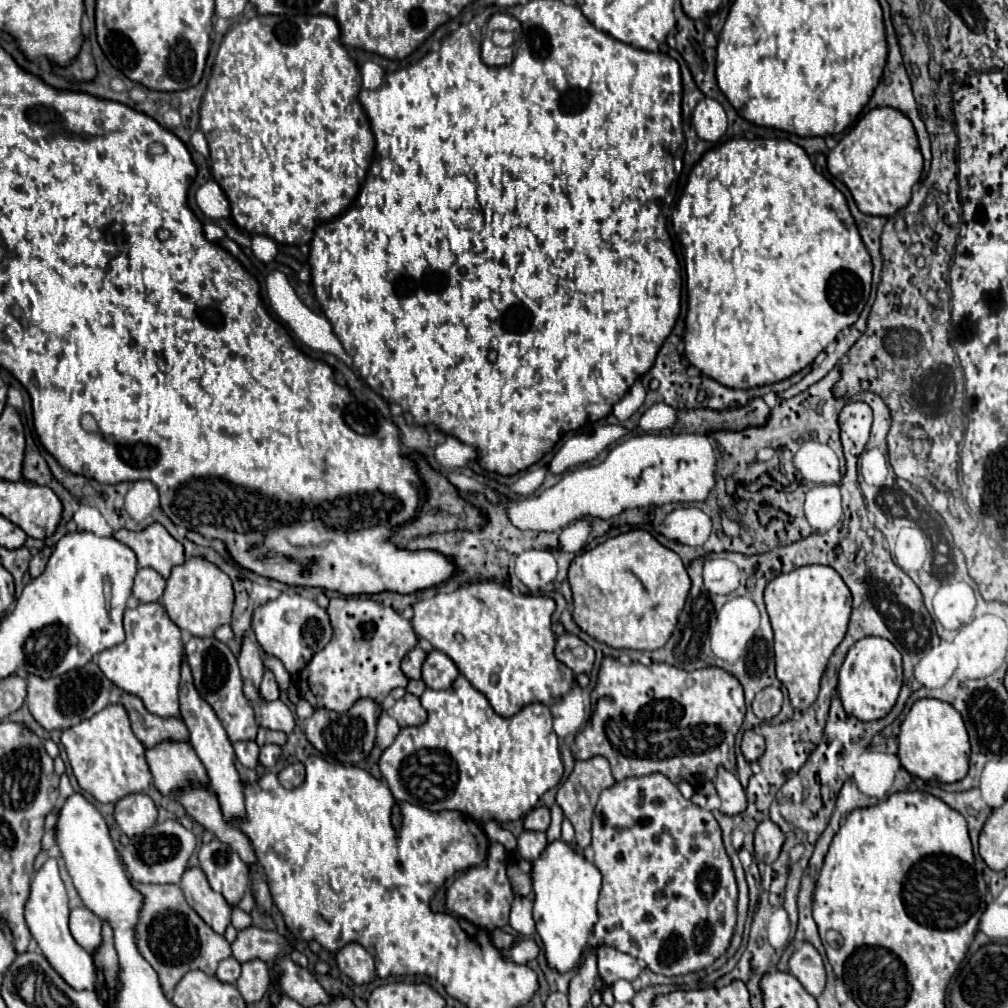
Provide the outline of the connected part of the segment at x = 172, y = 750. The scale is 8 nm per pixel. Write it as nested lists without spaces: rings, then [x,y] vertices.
[[[162,744],[162,748],[146,752],[146,760],[154,776],[154,786],[164,796],[170,796],[170,788],[174,788],[182,776],[202,776],[208,784],[206,770],[202,768],[192,744]]]

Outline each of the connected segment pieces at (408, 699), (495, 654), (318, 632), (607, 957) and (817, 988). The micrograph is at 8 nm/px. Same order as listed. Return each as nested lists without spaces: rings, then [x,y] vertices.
[[[404,694],[400,700],[396,700],[388,710],[388,716],[392,716],[400,728],[420,726],[426,722],[426,710],[422,708],[420,698],[414,694]]]
[[[490,582],[490,584],[468,584],[460,586],[452,594],[436,594],[432,602],[414,604],[412,626],[414,632],[428,640],[432,648],[448,654],[458,666],[460,674],[474,684],[492,704],[496,714],[510,718],[528,704],[546,704],[552,706],[556,698],[564,698],[576,686],[576,674],[564,666],[554,656],[556,636],[550,628],[552,612],[556,604],[552,598],[544,596],[514,596],[508,588]]]
[[[282,592],[276,600],[270,600],[254,610],[252,630],[264,652],[282,660],[284,668],[292,676],[296,676],[312,660],[312,656],[320,652],[332,638],[332,626],[326,610],[312,600],[302,598],[300,594],[286,592]]]
[[[598,946],[596,956],[598,956],[598,974],[604,980],[604,984],[614,984],[616,980],[632,982],[642,970],[636,958],[618,952],[616,948],[610,946]]]
[[[800,944],[798,950],[792,954],[790,974],[794,974],[812,996],[820,996],[826,986],[824,962],[812,944]]]

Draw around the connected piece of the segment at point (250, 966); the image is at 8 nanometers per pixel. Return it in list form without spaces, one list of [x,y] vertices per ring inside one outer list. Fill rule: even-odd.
[[[250,960],[242,964],[242,974],[236,982],[236,988],[248,1004],[262,1000],[268,992],[268,986],[270,986],[270,970],[266,962]]]

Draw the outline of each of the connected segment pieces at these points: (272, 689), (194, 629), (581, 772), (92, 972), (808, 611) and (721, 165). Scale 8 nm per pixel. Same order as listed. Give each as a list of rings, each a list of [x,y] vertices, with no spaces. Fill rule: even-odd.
[[[270,670],[264,672],[264,678],[262,678],[262,684],[260,684],[260,692],[266,700],[278,700],[280,696],[280,690],[278,690],[278,684],[274,680],[274,674]]]
[[[190,558],[172,570],[170,578],[166,580],[162,604],[180,630],[196,638],[210,638],[214,636],[216,628],[230,624],[234,606],[232,580],[218,566],[206,562],[204,558]]]
[[[594,756],[590,760],[576,760],[572,774],[562,782],[562,786],[556,792],[556,804],[562,808],[564,816],[572,822],[576,830],[576,844],[580,848],[590,846],[590,816],[594,810],[594,804],[598,802],[598,796],[602,790],[610,788],[614,784],[614,778],[610,776],[610,764],[602,756]]]
[[[50,858],[42,864],[42,868],[34,874],[32,884],[30,884],[30,896],[24,906],[24,918],[30,928],[32,938],[38,942],[42,954],[50,962],[50,966],[74,988],[74,990],[94,990],[96,984],[96,968],[92,956],[76,944],[76,940],[70,936],[68,928],[68,896],[64,882],[60,878],[58,862],[56,858]]]
[[[808,564],[800,566],[788,574],[776,576],[764,590],[764,602],[766,610],[774,628],[774,654],[776,654],[776,676],[786,686],[790,702],[794,710],[806,710],[814,704],[820,690],[820,678],[826,670],[828,658],[836,650],[836,646],[844,640],[852,610],[852,594],[840,574],[830,566],[820,564]]]
[[[726,140],[712,150],[708,150],[700,162],[692,168],[688,182],[684,186],[684,192],[676,204],[676,210],[671,214],[671,223],[674,234],[678,236],[682,244],[684,254],[684,266],[686,266],[686,288],[688,288],[688,314],[685,319],[684,344],[686,344],[686,360],[696,366],[702,374],[718,380],[720,384],[726,384],[728,388],[756,388],[780,382],[784,378],[790,378],[792,374],[800,372],[808,364],[814,362],[814,358],[832,342],[836,336],[852,326],[864,304],[870,296],[870,284],[872,284],[872,260],[870,254],[858,234],[856,222],[850,214],[848,202],[844,194],[822,174],[814,170],[812,160],[800,148],[798,144],[790,140]],[[728,178],[736,180],[736,186],[728,186]]]

